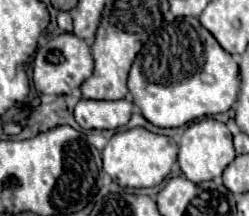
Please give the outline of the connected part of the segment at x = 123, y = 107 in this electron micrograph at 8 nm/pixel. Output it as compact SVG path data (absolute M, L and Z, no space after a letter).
M80 100L74 108L74 116L84 130L116 130L128 124L132 116L132 102Z

